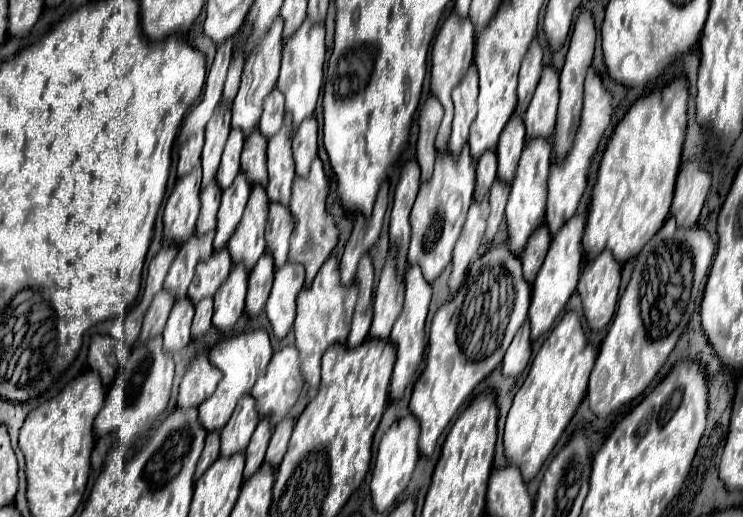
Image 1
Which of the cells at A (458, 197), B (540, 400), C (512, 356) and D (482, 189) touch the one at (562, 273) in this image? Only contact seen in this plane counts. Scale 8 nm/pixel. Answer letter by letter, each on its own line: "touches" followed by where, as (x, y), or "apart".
A: apart
B: touches (555, 322)
C: touches (530, 329)
D: apart

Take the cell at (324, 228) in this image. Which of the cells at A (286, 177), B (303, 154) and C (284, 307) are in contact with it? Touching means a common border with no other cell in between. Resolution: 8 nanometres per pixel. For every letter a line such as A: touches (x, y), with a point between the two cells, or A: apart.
A: touches (291, 190)
B: touches (309, 170)
C: touches (304, 270)

